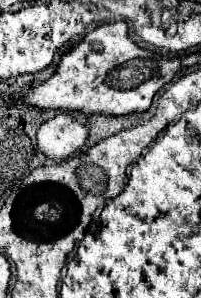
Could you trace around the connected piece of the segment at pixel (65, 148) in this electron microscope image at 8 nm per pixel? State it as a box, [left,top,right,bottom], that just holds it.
[37,114,85,162]

